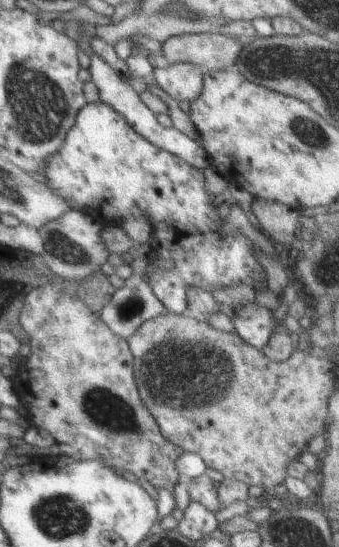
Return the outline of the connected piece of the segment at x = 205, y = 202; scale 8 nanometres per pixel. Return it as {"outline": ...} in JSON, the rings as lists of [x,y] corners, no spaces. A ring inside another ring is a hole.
{"outline":[[[100,100],[79,110],[62,147],[44,164],[42,173],[94,217],[116,219],[128,211],[147,215],[153,227],[151,247],[157,259],[145,273],[150,273],[151,290],[168,312],[186,312],[187,289],[211,291],[221,283],[229,286],[237,282],[253,285],[265,275],[259,264],[263,245],[255,245],[241,234],[226,237],[221,229],[217,231],[226,220],[220,220],[213,210],[215,196],[206,189],[201,170],[147,141],[120,113]]]}

